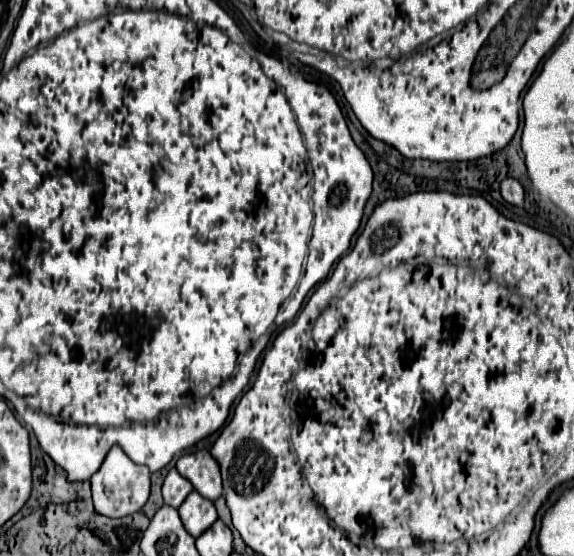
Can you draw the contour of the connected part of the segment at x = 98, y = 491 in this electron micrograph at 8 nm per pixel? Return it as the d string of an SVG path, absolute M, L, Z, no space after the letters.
M112 446L100 470L90 478L90 482L92 482L92 500L96 512L110 518L122 518L142 510L142 506L150 496L150 470L146 466L134 464L120 446Z

